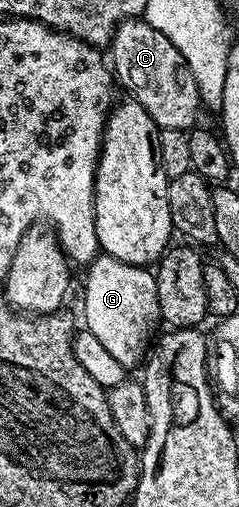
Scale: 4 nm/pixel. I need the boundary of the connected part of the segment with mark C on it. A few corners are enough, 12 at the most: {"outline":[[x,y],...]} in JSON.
{"outline":[[145,19],[118,24],[110,60],[160,130],[202,110],[184,56]]}

